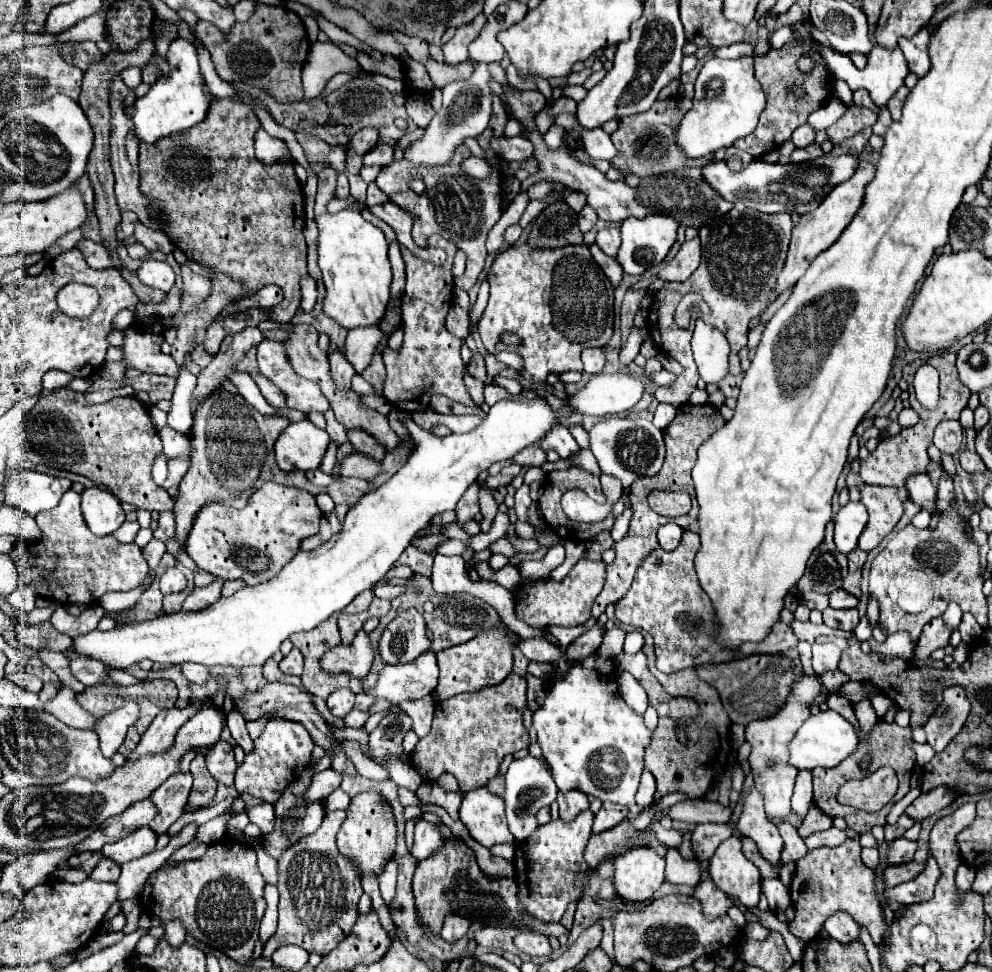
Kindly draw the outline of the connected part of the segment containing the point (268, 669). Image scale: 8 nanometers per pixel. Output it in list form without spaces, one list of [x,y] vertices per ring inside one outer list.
[[[271,659],[271,661],[267,661],[267,665],[263,665],[263,677],[265,677],[267,681],[291,683],[291,685],[295,685],[295,687],[299,687],[299,689],[303,689],[301,679],[299,679],[299,677],[293,677],[293,675],[285,675],[285,673],[281,673],[281,671],[279,671],[279,667],[277,667],[277,663],[275,663],[273,659]]]

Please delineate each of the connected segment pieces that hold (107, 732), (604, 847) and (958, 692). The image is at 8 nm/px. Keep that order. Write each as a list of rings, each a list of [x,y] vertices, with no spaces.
[[[129,701],[97,721],[95,733],[99,735],[101,753],[105,757],[113,757],[117,753],[127,735],[127,729],[137,721],[137,717],[139,717],[139,705]]]
[[[627,819],[621,821],[617,827],[593,835],[585,849],[585,861],[595,871],[605,859],[619,857],[621,853],[629,851],[631,847],[653,847],[655,853],[665,857],[667,845],[657,841],[655,837],[647,837],[647,831],[637,831]]]
[[[952,686],[945,689],[943,701],[939,703],[937,711],[925,725],[927,729],[927,743],[933,749],[945,749],[949,741],[961,731],[965,725],[965,719],[971,711],[971,703],[965,697],[965,691],[961,687]]]

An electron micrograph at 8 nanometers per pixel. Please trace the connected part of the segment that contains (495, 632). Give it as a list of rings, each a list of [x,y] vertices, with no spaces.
[[[499,623],[499,629],[487,629],[487,633],[481,633],[479,637],[473,637],[463,645],[453,645],[439,651],[437,665],[441,673],[439,673],[439,685],[433,697],[437,701],[439,699],[443,701],[457,693],[473,693],[483,687],[499,685],[513,671],[513,647],[517,641],[519,641],[519,635],[515,635],[505,623]]]

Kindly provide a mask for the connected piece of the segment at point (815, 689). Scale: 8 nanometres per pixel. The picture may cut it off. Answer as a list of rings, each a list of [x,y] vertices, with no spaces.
[[[805,675],[793,683],[791,697],[785,701],[783,709],[775,713],[775,717],[767,717],[763,721],[751,721],[745,727],[745,737],[751,745],[749,765],[753,769],[755,787],[763,793],[765,811],[769,819],[785,819],[791,811],[789,799],[793,795],[793,785],[797,777],[797,769],[793,765],[787,765],[787,743],[791,743],[791,737],[795,737],[797,729],[803,725],[805,717],[811,715],[811,705],[821,695],[821,679],[819,675]]]

